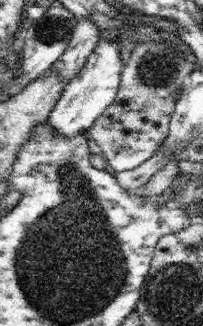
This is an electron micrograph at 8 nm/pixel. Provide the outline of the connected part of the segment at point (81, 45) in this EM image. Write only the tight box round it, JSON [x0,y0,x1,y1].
[59,17,100,86]

